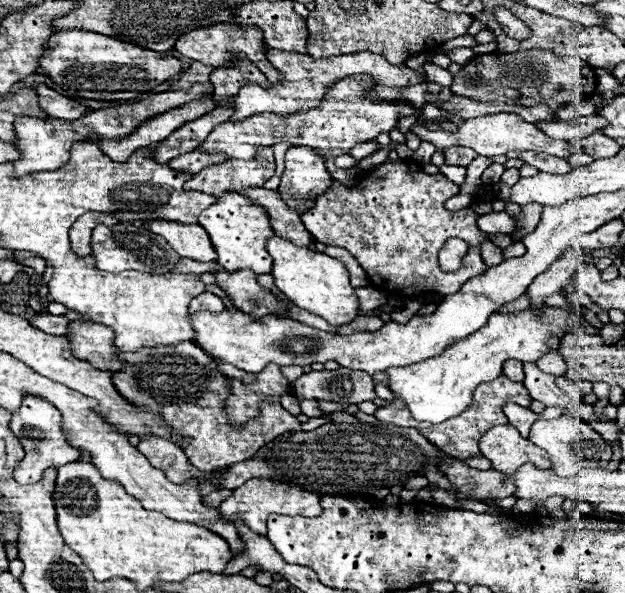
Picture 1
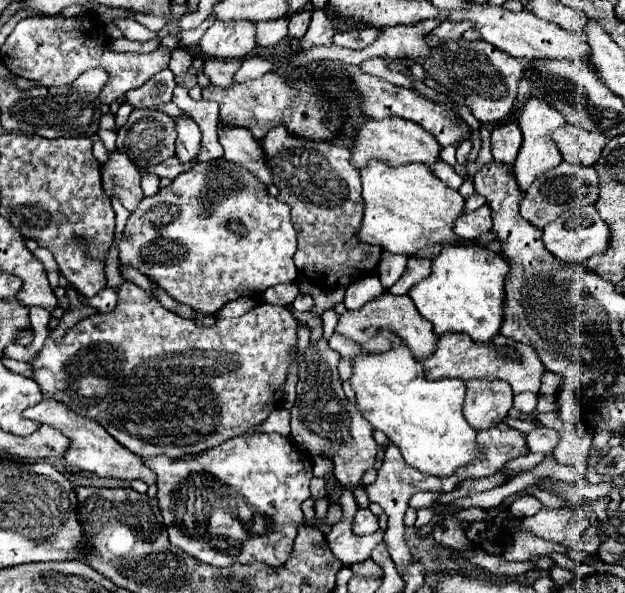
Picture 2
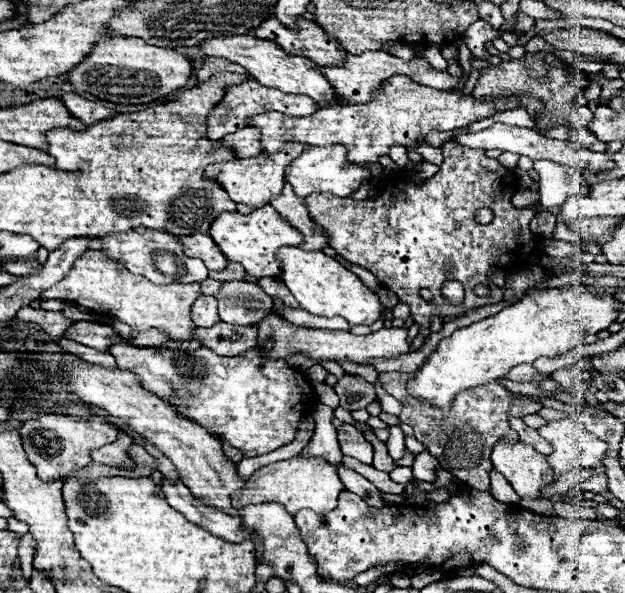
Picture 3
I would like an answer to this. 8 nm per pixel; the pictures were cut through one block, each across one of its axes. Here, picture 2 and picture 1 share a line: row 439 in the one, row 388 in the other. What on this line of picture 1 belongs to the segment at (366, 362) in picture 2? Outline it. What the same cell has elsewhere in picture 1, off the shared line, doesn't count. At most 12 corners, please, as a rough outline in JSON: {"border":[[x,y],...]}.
{"border":[[578,312],[494,314],[442,356],[390,368],[416,420],[470,406],[506,360],[538,362]]}

